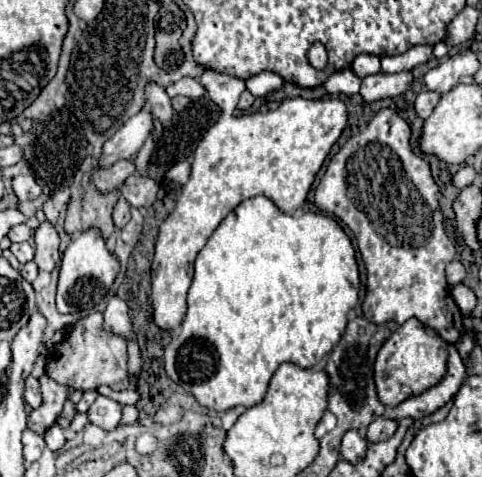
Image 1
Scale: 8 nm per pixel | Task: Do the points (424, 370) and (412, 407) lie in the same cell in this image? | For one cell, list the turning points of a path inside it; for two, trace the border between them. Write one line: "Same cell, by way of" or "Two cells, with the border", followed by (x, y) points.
Two cells, with the border (393, 409), (401, 402), (407, 400), (407, 398), (410, 398), (410, 395), (422, 394), (425, 390), (429, 390), (429, 388), (439, 384), (442, 380)

